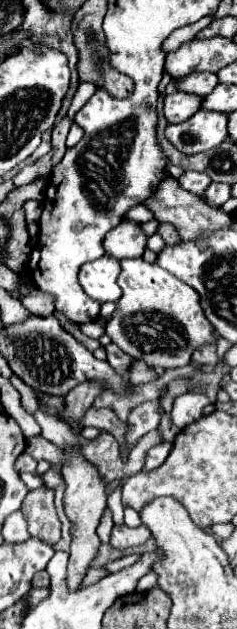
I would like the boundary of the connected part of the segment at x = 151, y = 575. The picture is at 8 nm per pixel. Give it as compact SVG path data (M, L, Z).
M153 571L149 572L139 580L136 586L136 592L148 592L149 590L157 586L157 580L157 574L155 574L155 572Z

